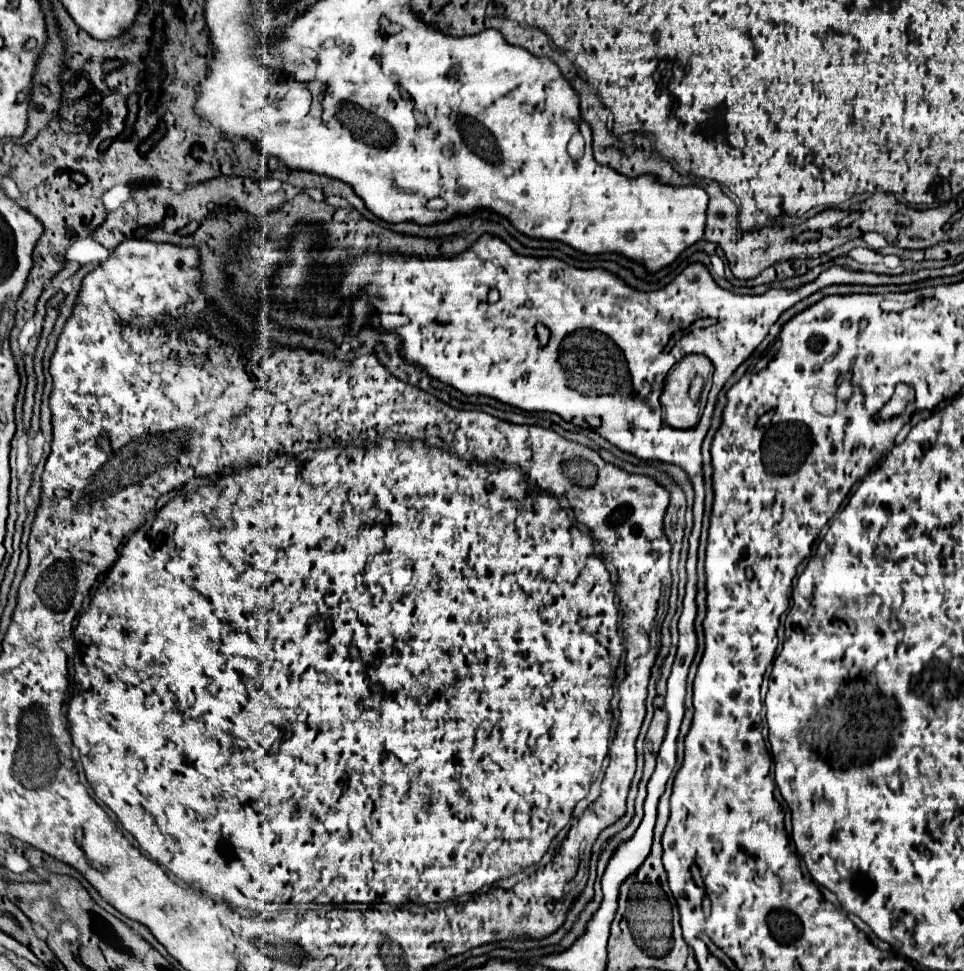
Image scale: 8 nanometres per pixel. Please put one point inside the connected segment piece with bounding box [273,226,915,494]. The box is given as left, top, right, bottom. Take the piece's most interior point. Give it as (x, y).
(456, 334)

